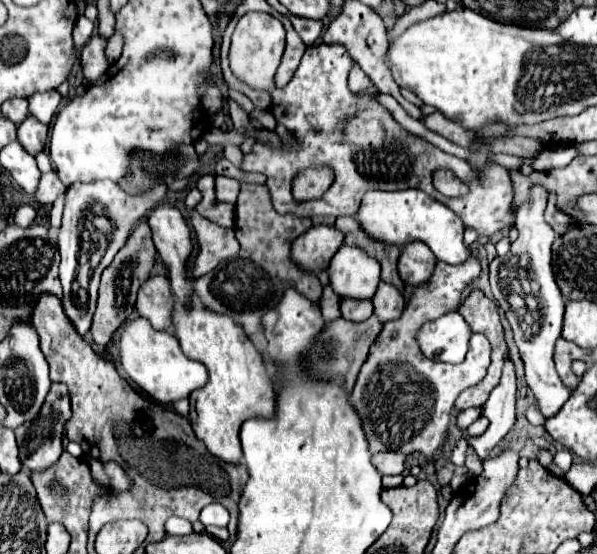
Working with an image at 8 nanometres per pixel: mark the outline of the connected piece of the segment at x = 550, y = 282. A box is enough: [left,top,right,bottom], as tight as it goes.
[490,185,570,419]

